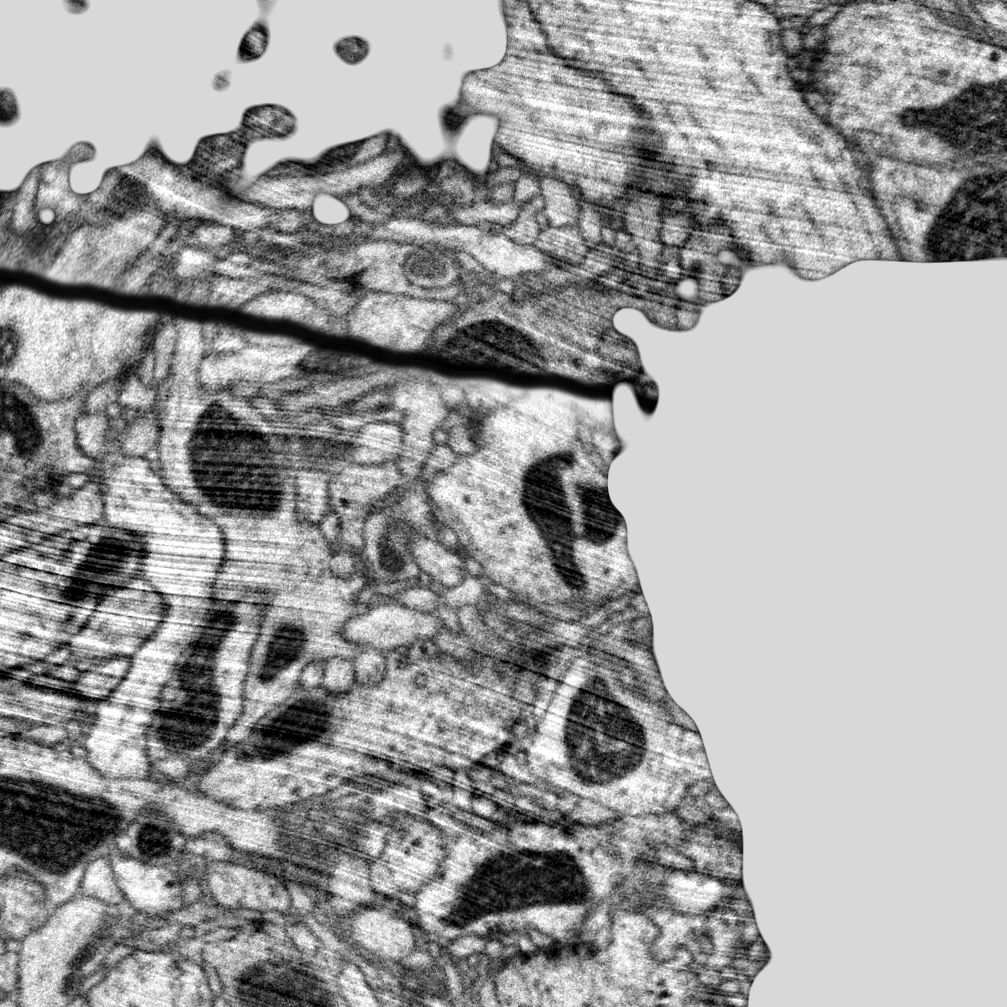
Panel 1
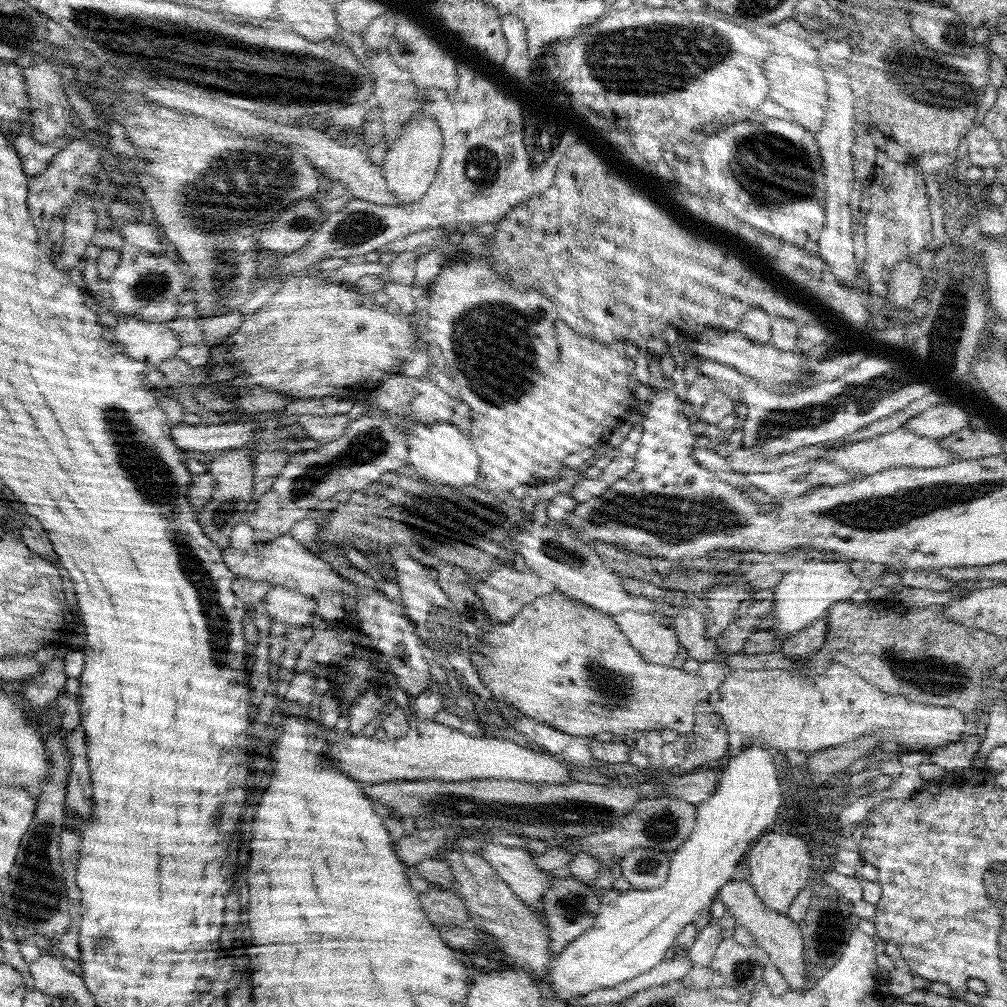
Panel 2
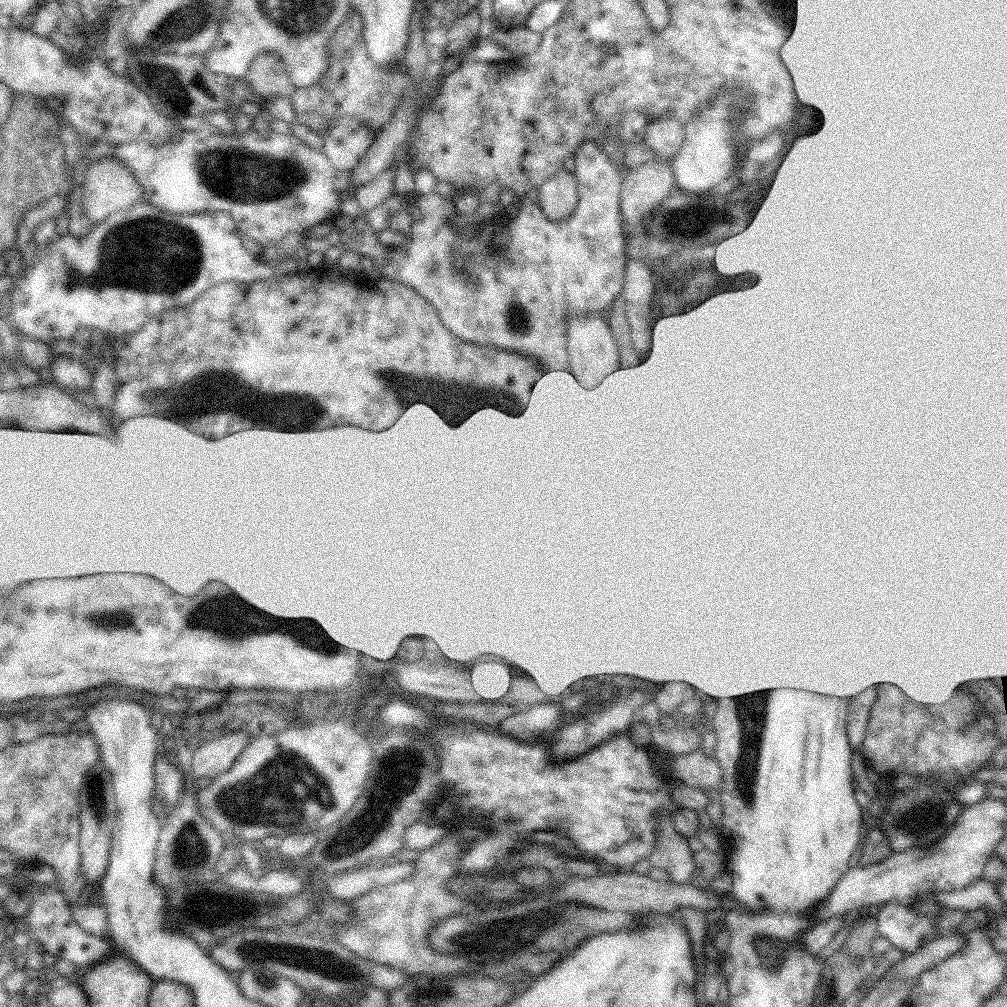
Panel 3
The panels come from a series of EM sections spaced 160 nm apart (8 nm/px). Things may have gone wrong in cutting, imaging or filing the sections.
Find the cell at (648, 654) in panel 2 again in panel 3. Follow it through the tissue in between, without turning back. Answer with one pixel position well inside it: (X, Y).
(216, 756)

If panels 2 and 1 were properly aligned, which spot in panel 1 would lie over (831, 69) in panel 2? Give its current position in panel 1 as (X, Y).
(341, 953)

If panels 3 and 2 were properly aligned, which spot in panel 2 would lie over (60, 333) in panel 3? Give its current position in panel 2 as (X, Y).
(890, 259)

